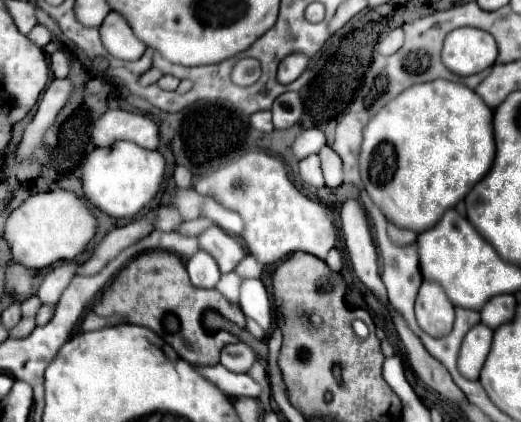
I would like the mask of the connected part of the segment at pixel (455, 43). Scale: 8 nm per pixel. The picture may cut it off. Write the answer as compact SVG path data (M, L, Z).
M459 27L447 35L441 59L457 75L481 73L495 63L497 43L483 29Z

